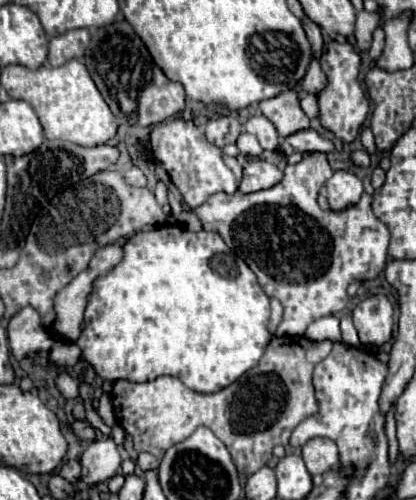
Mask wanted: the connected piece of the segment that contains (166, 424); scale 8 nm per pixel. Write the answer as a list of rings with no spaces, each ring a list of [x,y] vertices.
[[[274,337],[260,363],[244,373],[238,381],[234,381],[230,387],[224,387],[222,391],[204,395],[188,389],[178,377],[158,377],[148,383],[130,383],[130,381],[114,381],[112,385],[112,403],[114,403],[114,413],[118,425],[132,437],[134,449],[138,453],[146,451],[152,453],[154,457],[162,457],[164,451],[184,439],[188,439],[196,427],[204,425],[212,429],[212,433],[224,441],[226,449],[232,455],[232,461],[238,469],[238,473],[252,475],[260,467],[264,467],[272,459],[272,449],[276,445],[288,445],[290,433],[298,423],[302,423],[306,417],[314,415],[318,411],[318,399],[314,397],[314,387],[312,387],[312,371],[314,367],[330,353],[332,341],[310,341],[304,337]]]

